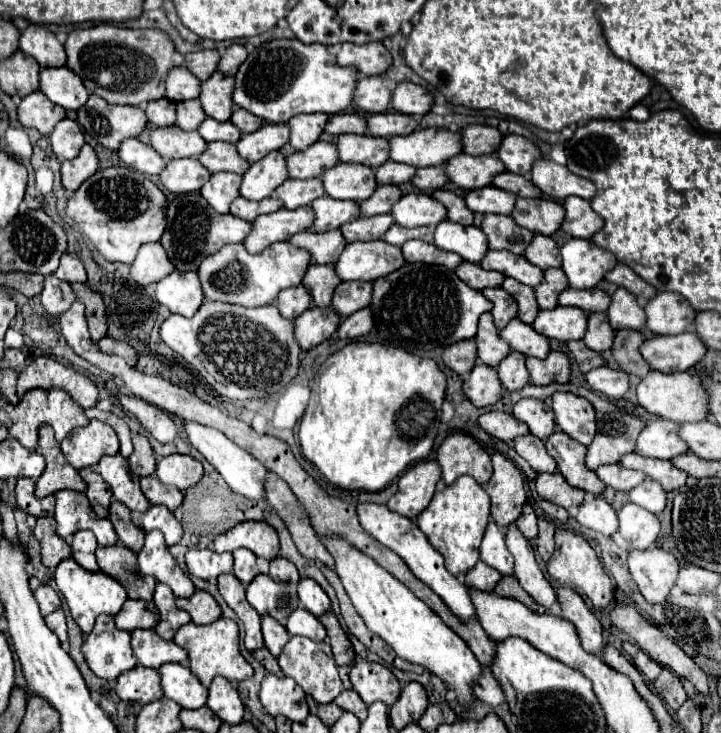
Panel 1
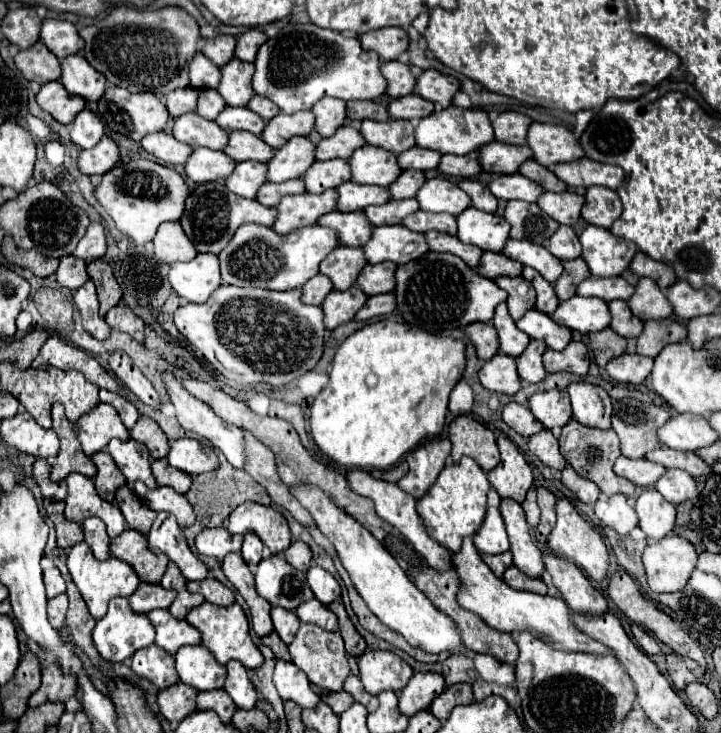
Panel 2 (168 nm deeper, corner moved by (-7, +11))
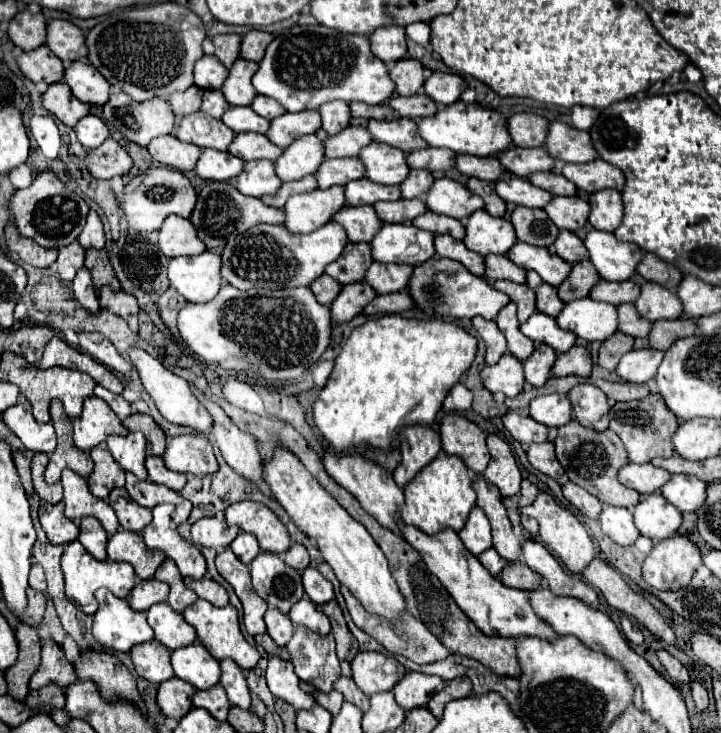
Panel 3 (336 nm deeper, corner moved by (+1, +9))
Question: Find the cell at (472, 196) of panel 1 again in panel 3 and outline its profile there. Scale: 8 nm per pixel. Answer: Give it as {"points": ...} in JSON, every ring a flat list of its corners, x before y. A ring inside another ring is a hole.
{"points":[[502,177,496,181,496,195,506,201,506,203,514,203,514,205,524,205,524,207,544,207,552,195,544,189,534,187,530,181,522,179,522,177]]}

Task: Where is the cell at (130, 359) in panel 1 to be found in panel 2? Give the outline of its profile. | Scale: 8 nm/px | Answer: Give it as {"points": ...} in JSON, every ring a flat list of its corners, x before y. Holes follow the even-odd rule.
{"points":[[122,303,106,313,106,323,112,329,122,329,124,333,128,331,136,341,144,341,144,321]]}

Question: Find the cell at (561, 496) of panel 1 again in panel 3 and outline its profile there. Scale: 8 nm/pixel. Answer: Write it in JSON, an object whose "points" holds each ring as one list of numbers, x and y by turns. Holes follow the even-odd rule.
{"points":[[566,481,566,483,562,485,562,493,564,493,564,497,566,497,576,509,580,509,584,515,588,515,588,517,592,517,592,519,598,517,602,503,600,503,594,495,590,495,586,489,578,487,578,485,572,483,572,481]]}

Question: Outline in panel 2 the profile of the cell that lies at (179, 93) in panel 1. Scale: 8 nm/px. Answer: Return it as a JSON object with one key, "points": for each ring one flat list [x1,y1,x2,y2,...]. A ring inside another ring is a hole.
{"points":[[198,53,190,63,190,85,194,89,216,89,220,77,220,67,214,65,204,53]]}

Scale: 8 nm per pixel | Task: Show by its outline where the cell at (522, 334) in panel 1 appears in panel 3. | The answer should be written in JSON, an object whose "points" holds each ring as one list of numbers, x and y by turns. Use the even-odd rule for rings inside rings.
{"points":[[536,311,526,323,522,323,520,331,536,343,546,343,546,345,554,347,556,353,568,351,576,341,574,333,560,329,552,317,542,315,540,311],[560,343,572,343,572,345,560,345]]}

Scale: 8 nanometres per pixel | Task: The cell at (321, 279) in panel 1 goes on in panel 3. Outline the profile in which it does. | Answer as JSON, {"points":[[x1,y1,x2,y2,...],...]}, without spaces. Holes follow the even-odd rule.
{"points":[[348,243,342,255,334,263,326,265,326,273,332,279,336,279,340,285,350,285,350,283,362,281,370,265,372,265,370,245,368,243]]}

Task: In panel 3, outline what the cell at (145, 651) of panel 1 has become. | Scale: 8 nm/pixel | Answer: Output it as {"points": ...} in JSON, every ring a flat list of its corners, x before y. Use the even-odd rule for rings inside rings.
{"points":[[168,603,152,605,146,611,148,625,154,629,154,639,160,641,170,651,180,649,184,645,192,645,196,641,196,631,192,625,184,621,180,613,176,613]]}

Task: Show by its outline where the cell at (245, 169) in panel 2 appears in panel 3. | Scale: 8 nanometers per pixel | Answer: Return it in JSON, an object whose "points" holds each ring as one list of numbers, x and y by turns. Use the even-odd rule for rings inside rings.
{"points":[[248,161,248,163,244,163,244,169,234,179,234,183,242,195,250,195,250,197,272,195,282,185,282,181,274,173,272,161]]}

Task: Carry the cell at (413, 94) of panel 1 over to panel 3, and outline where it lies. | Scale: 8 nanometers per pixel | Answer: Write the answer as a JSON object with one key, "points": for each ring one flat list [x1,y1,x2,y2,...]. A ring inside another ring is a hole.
{"points":[[432,73,424,81,422,89,432,101,436,101,440,105,450,105,450,103,458,101,460,93,466,89,466,83,456,73]]}

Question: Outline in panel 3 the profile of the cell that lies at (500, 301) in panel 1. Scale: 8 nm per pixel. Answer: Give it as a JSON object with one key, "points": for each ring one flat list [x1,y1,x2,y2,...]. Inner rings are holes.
{"points":[[494,281,492,287,506,293,510,297,510,301,516,303,520,323,524,323,536,311,534,291,528,285,518,285,518,283,512,283,512,281]]}

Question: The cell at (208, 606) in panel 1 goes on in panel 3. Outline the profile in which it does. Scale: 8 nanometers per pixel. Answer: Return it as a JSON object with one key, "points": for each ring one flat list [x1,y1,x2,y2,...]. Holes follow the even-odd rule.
{"points":[[210,577,194,579,190,587,192,587,192,591,194,591,198,597,210,601,210,603,216,605,216,607,228,605,228,593,226,593,226,589,224,589,222,585,218,585,216,581,212,581]]}

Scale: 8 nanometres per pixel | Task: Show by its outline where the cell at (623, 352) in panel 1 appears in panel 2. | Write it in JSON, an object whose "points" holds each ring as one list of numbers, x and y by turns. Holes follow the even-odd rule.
{"points":[[656,319,646,321,642,335,638,337,636,351,640,355,656,357,666,345,686,339,686,327,678,319]]}

